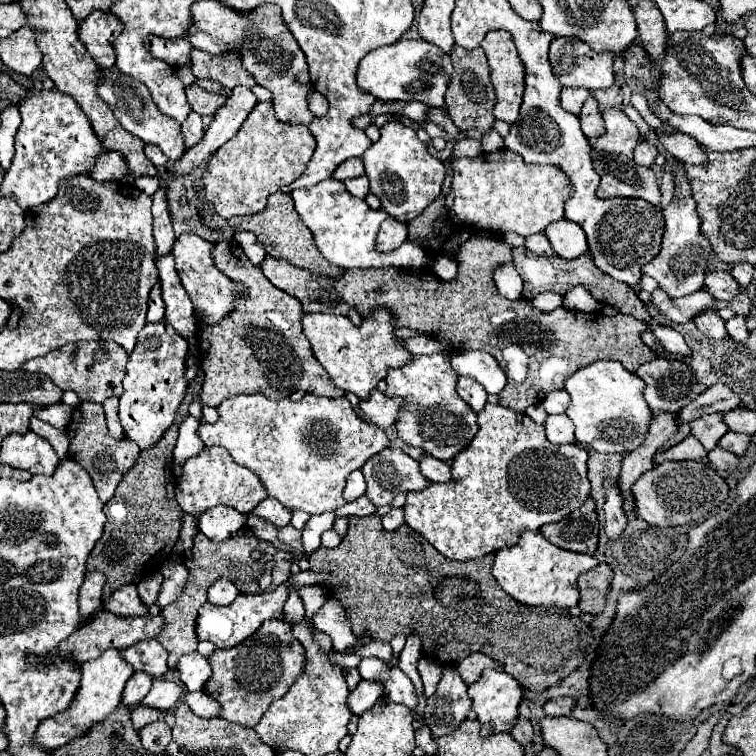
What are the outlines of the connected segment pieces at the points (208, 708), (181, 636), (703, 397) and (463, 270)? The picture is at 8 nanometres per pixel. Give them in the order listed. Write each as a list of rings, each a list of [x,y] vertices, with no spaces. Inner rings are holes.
[[[187,693],[185,703],[187,703],[199,717],[205,717],[205,719],[219,717],[219,711],[221,711],[219,701],[215,701],[215,699],[209,697],[207,693]]]
[[[241,527],[231,539],[223,541],[223,543],[213,543],[209,541],[203,533],[197,533],[193,549],[189,549],[189,553],[183,553],[181,559],[183,563],[189,567],[189,579],[185,583],[185,589],[181,593],[181,597],[177,601],[173,601],[171,605],[163,607],[163,617],[167,621],[167,625],[163,627],[163,633],[159,633],[157,641],[167,649],[169,653],[169,669],[175,671],[179,659],[183,655],[189,655],[193,651],[197,651],[197,635],[195,635],[195,619],[197,619],[197,611],[203,605],[203,597],[207,593],[207,589],[213,585],[213,581],[227,577],[233,581],[233,585],[241,591],[241,593],[259,593],[259,579],[265,573],[265,563],[267,557],[275,561],[275,569],[271,571],[273,583],[269,589],[281,585],[283,581],[289,579],[289,563],[291,563],[291,553],[289,551],[277,551],[273,543],[263,541],[259,537],[255,537],[255,533],[249,527]]]
[[[713,385],[705,393],[701,393],[691,405],[679,411],[679,421],[691,423],[709,413],[729,413],[729,409],[737,409],[741,405],[741,397],[729,385]]]
[[[469,239],[457,259],[459,273],[455,283],[441,281],[429,269],[349,269],[345,275],[333,279],[307,269],[297,269],[271,255],[263,261],[263,275],[281,291],[297,297],[305,313],[347,315],[351,307],[357,307],[365,317],[375,307],[385,307],[399,319],[397,327],[423,331],[427,337],[437,341],[449,339],[455,351],[459,351],[459,347],[487,351],[501,365],[505,365],[501,355],[503,349],[519,345],[529,357],[527,379],[523,383],[507,379],[507,385],[499,393],[499,403],[519,413],[525,413],[529,405],[541,403],[545,393],[563,389],[563,383],[571,377],[571,373],[599,359],[615,359],[623,363],[627,371],[637,371],[639,365],[657,357],[641,341],[641,333],[647,331],[647,323],[631,315],[617,313],[607,317],[601,311],[583,313],[565,307],[541,313],[531,307],[525,297],[511,301],[499,295],[493,273],[503,265],[503,261],[511,261],[511,247],[501,239]]]

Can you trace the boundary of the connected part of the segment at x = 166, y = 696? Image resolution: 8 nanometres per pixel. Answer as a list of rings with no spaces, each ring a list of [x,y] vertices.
[[[153,679],[153,687],[147,693],[147,697],[139,705],[149,705],[161,711],[169,711],[177,705],[181,697],[181,687],[175,681],[163,681],[163,679]]]

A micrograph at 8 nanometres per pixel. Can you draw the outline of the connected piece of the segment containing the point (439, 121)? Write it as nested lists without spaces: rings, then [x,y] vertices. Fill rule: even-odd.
[[[429,107],[429,115],[425,117],[425,121],[431,121],[431,123],[439,125],[447,133],[447,139],[459,139],[459,137],[465,139],[465,135],[453,125],[453,121],[447,113],[447,107]]]

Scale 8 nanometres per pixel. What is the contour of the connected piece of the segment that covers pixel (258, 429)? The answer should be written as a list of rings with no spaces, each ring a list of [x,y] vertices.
[[[235,395],[219,405],[219,415],[217,423],[199,425],[199,437],[203,443],[207,447],[225,447],[239,465],[251,469],[259,477],[269,497],[277,499],[281,505],[289,505],[289,509],[307,511],[309,515],[321,515],[343,507],[347,503],[343,499],[347,475],[361,469],[373,455],[391,447],[385,431],[363,421],[345,397],[327,399],[319,395],[305,395],[301,401],[293,403],[291,399],[271,401],[261,395]]]

